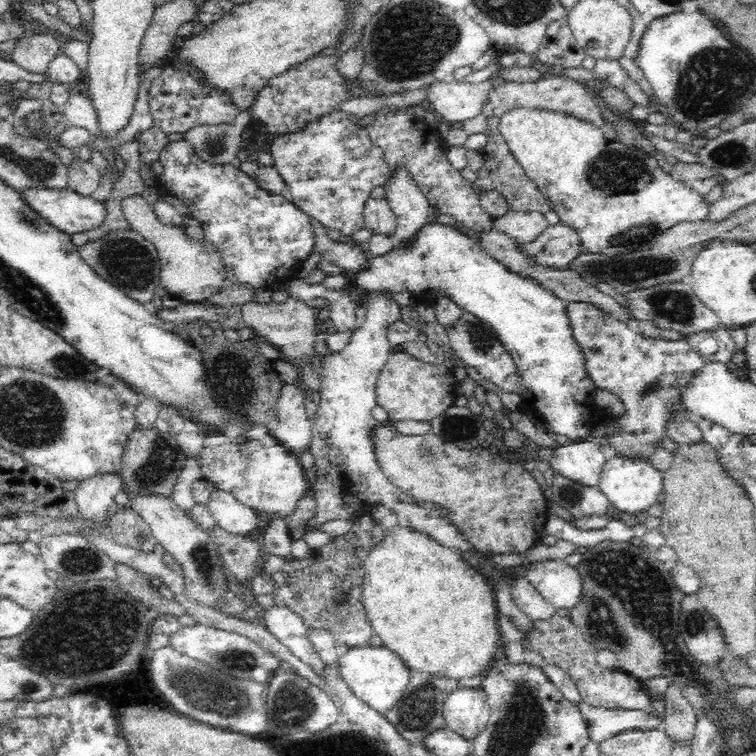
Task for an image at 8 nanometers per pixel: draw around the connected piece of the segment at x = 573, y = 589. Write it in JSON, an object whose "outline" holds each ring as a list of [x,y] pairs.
{"outline":[[[564,559],[530,563],[525,567],[523,576],[553,607],[571,610],[582,598],[582,577],[578,569],[565,564]]]}

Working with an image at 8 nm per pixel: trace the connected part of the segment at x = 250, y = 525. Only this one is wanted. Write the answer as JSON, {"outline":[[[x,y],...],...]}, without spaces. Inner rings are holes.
{"outline":[[[215,488],[207,506],[218,526],[240,538],[256,537],[256,530],[270,522],[260,521],[254,509],[242,504],[232,493],[224,490]]]}

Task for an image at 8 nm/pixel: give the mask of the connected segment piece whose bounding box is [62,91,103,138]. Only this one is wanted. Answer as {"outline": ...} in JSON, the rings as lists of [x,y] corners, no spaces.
{"outline":[[[72,91],[69,99],[62,106],[62,115],[66,116],[70,126],[78,126],[89,130],[92,138],[103,136],[98,113],[90,96],[82,96],[78,91]]]}

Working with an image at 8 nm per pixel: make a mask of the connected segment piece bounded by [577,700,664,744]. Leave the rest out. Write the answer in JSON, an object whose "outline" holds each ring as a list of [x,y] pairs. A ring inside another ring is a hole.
{"outline":[[[582,700],[577,707],[588,724],[590,741],[597,744],[628,730],[648,731],[661,729],[664,726],[664,721],[662,722],[662,718],[654,709],[652,713],[644,710],[624,710],[623,708],[608,710],[586,704]]]}

